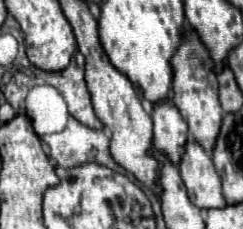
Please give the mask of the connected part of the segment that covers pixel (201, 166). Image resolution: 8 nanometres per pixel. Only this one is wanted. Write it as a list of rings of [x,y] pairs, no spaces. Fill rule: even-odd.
[[[188,141],[180,161],[180,175],[188,189],[190,201],[200,209],[226,207],[222,195],[222,181],[214,169],[212,157],[196,143]]]

